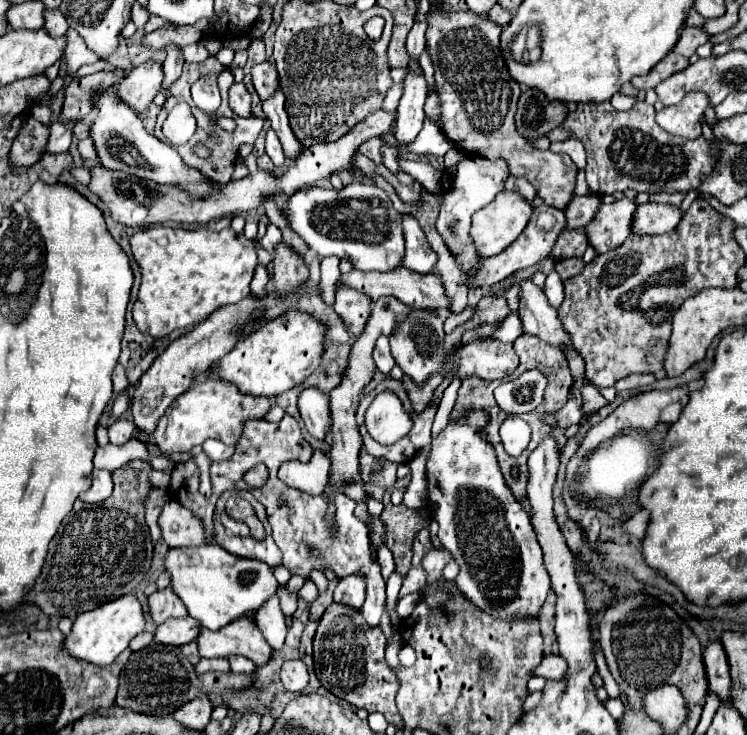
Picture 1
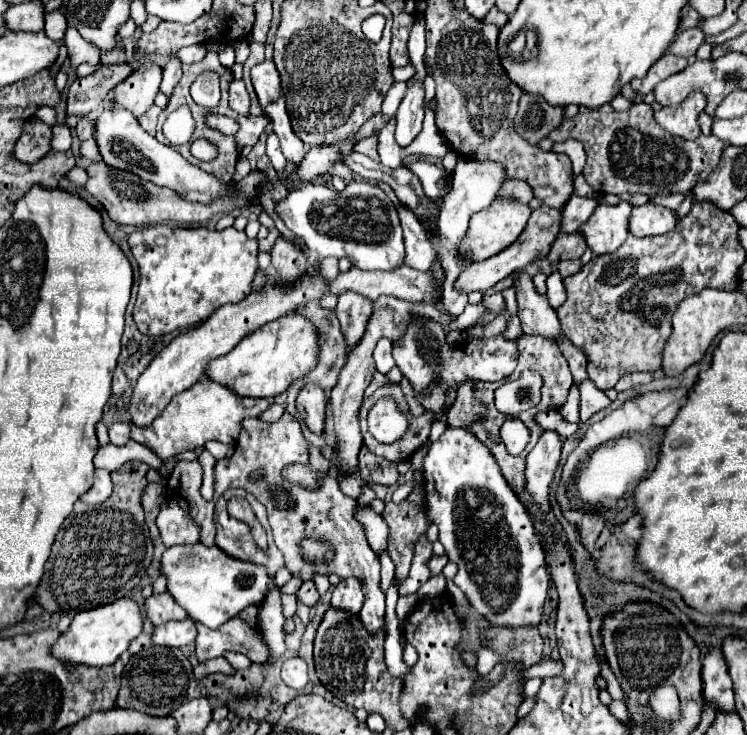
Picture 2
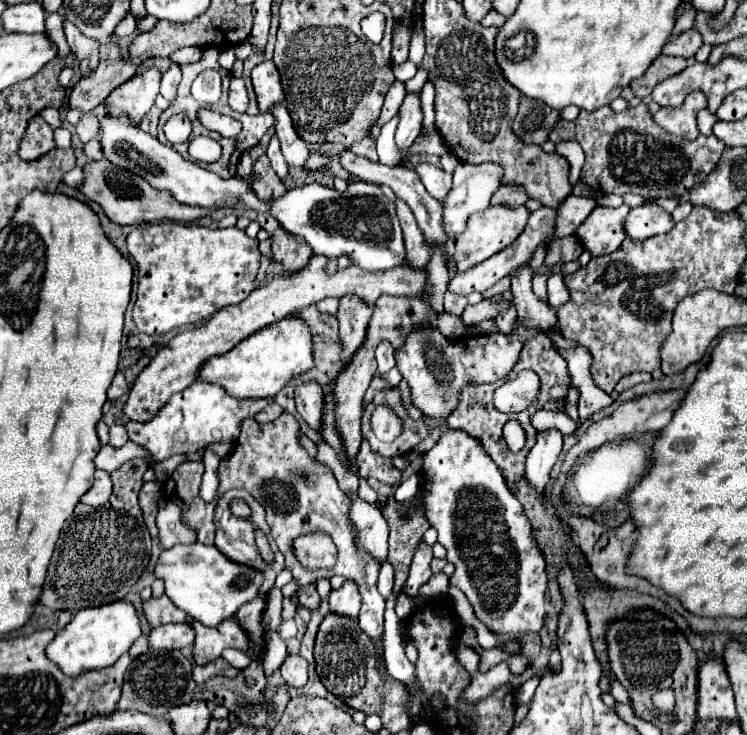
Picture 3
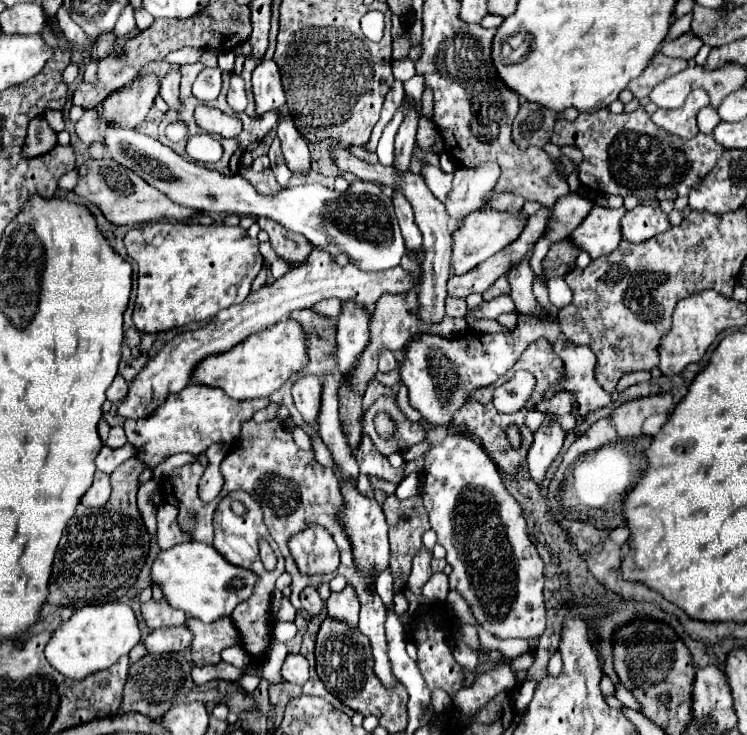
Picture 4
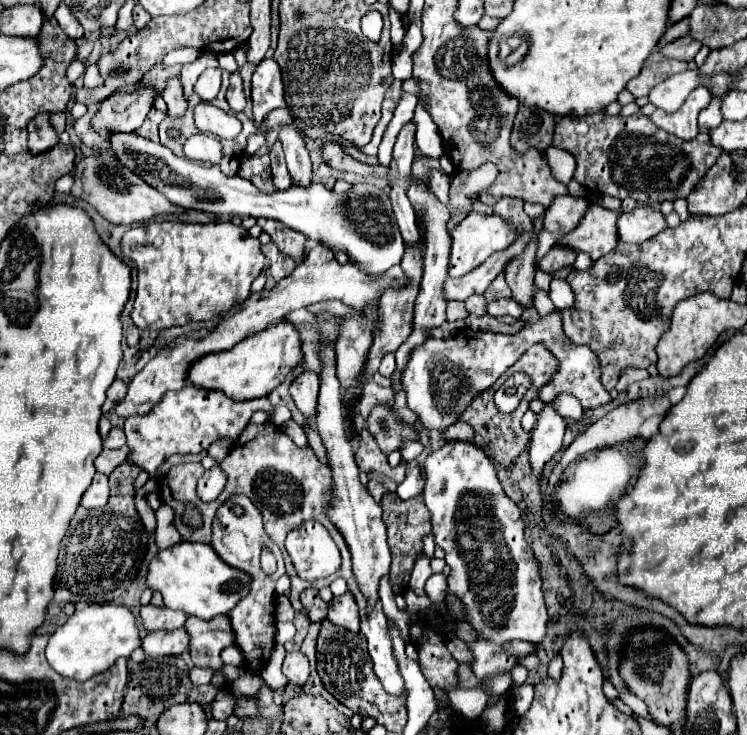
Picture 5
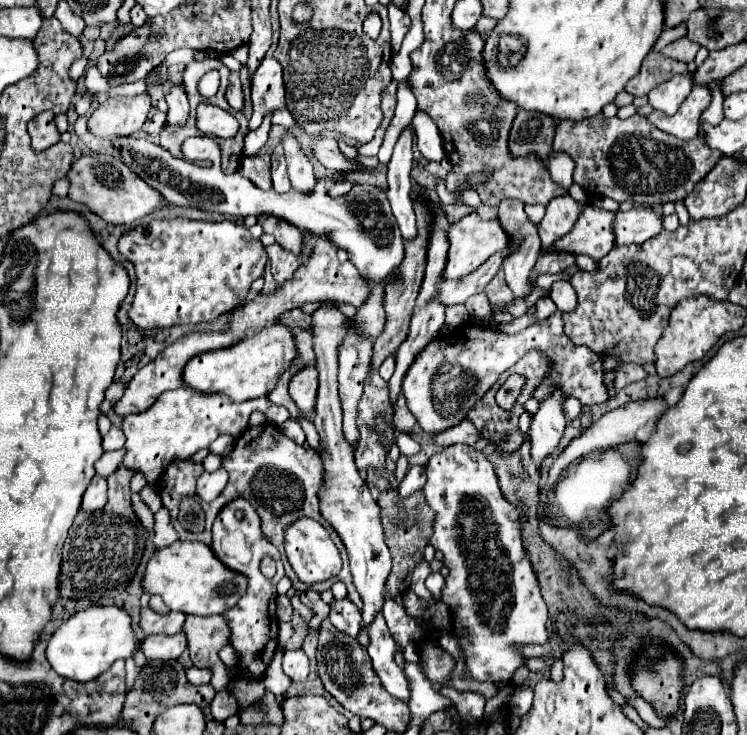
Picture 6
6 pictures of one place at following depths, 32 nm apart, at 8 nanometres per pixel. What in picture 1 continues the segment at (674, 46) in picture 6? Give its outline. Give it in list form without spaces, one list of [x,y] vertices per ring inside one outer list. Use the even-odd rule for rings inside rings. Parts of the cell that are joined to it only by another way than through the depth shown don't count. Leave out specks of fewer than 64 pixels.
[[[686,26],[686,28],[680,32],[680,42],[676,44],[676,48],[674,48],[672,52],[674,52],[674,54],[680,54],[680,56],[684,56],[684,58],[690,58],[700,44],[708,42],[708,38],[710,38],[710,36],[708,36],[702,28],[690,28],[690,26]]]

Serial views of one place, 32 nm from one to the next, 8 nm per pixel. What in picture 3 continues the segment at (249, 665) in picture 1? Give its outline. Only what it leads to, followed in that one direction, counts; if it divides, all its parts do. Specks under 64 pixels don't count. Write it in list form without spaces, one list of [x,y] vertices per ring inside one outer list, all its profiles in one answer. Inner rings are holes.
[[[224,650],[224,652],[222,652],[222,658],[224,658],[230,666],[234,666],[234,668],[238,668],[238,670],[242,670],[242,668],[246,668],[246,666],[250,664],[250,658],[248,658],[246,652],[242,652],[242,650]]]

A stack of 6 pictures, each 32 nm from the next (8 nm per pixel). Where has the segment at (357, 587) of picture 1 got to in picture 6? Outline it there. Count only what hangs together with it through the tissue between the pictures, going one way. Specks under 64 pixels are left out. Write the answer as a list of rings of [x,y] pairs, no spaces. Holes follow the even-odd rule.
[[[348,596],[342,600],[334,600],[330,604],[330,616],[328,618],[340,632],[344,632],[352,638],[358,636],[362,616],[360,616],[360,610],[356,608],[356,604]]]

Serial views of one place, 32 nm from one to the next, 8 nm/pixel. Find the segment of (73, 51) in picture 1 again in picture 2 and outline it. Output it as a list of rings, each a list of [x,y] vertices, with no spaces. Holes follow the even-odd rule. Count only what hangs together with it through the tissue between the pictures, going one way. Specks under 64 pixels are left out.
[[[68,26],[66,30],[66,36],[64,36],[64,42],[68,46],[68,60],[70,60],[70,68],[76,70],[82,62],[88,62],[88,64],[98,64],[98,50],[94,46],[90,46],[80,34],[76,28]]]

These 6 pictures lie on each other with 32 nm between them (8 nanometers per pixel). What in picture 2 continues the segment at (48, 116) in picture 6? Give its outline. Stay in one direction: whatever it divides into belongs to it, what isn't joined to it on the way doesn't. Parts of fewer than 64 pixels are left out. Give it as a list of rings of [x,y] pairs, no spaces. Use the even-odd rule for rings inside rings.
[[[32,120],[28,126],[24,126],[22,142],[16,142],[14,156],[16,160],[24,164],[34,164],[50,150],[50,136],[52,130],[40,120]]]

